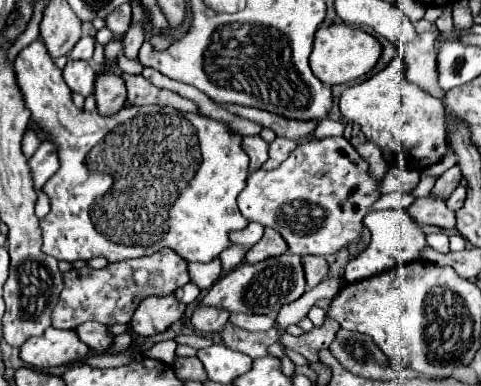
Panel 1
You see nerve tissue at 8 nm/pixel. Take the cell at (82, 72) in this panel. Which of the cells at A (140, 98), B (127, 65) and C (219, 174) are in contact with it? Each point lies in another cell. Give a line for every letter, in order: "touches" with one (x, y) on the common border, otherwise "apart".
A: apart
B: apart
C: touches (65, 82)

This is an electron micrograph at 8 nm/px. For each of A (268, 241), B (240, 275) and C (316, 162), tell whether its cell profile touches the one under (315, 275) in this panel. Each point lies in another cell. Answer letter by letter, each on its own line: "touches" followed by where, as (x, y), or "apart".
A: apart
B: touches (303, 272)
C: touches (315, 255)

